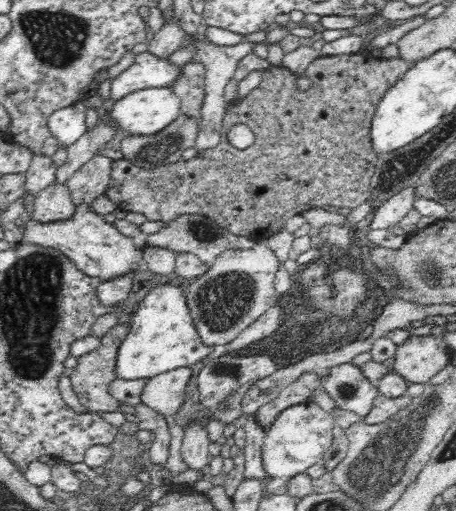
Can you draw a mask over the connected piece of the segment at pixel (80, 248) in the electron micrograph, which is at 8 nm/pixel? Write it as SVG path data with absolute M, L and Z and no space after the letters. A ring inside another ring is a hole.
M90 204L74 206L72 217L65 220L40 223L30 218L24 226L23 242L60 250L84 274L101 280L146 268L142 249L136 247L131 237L122 234L113 223L107 223L103 215L90 208Z

